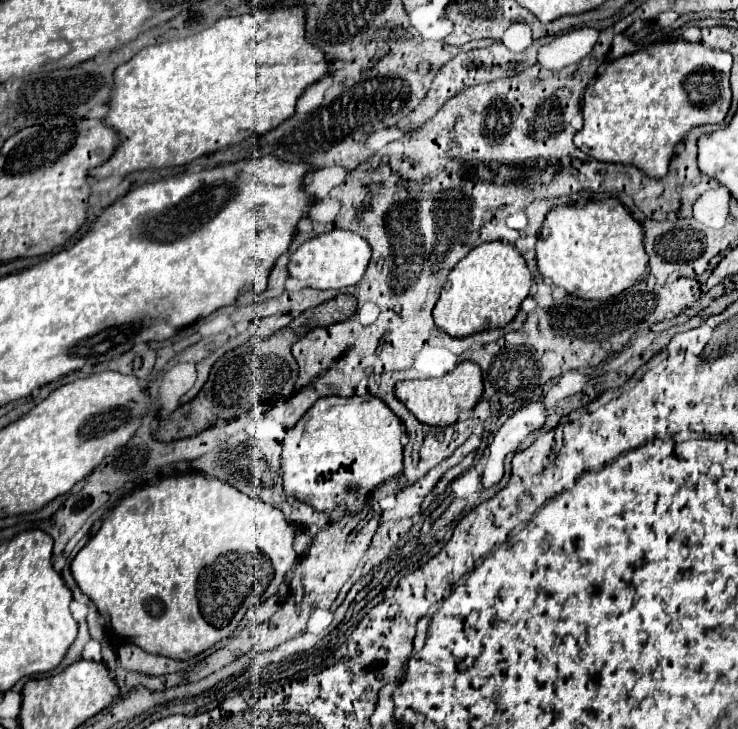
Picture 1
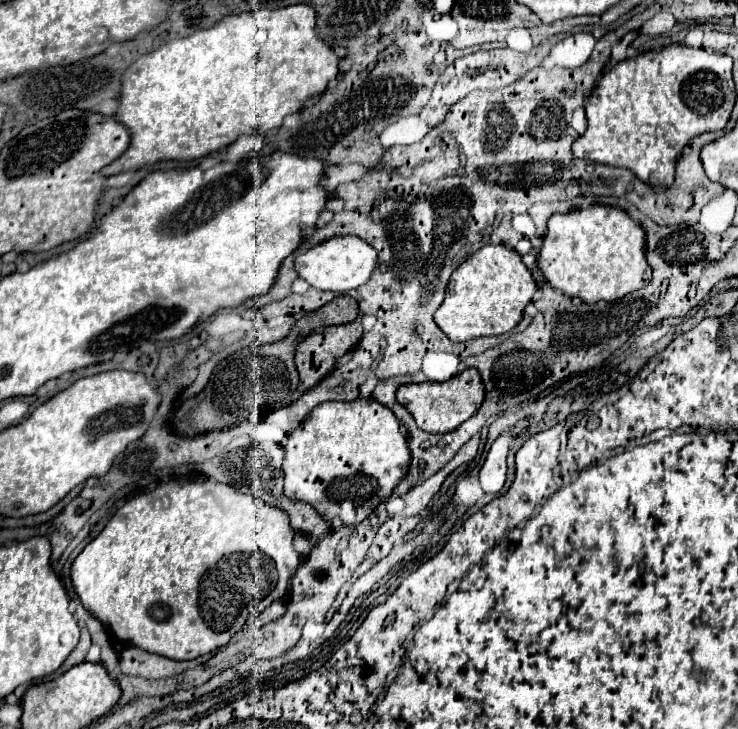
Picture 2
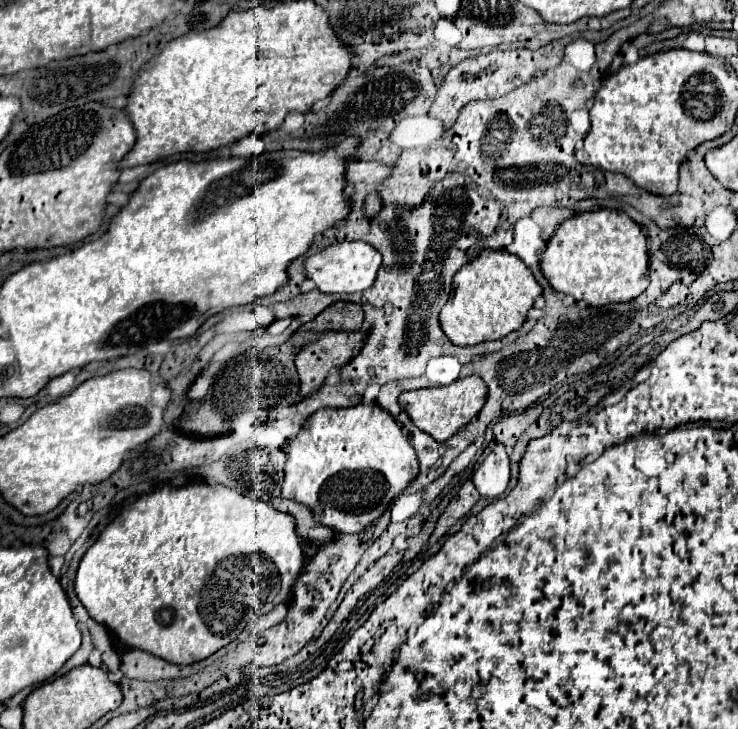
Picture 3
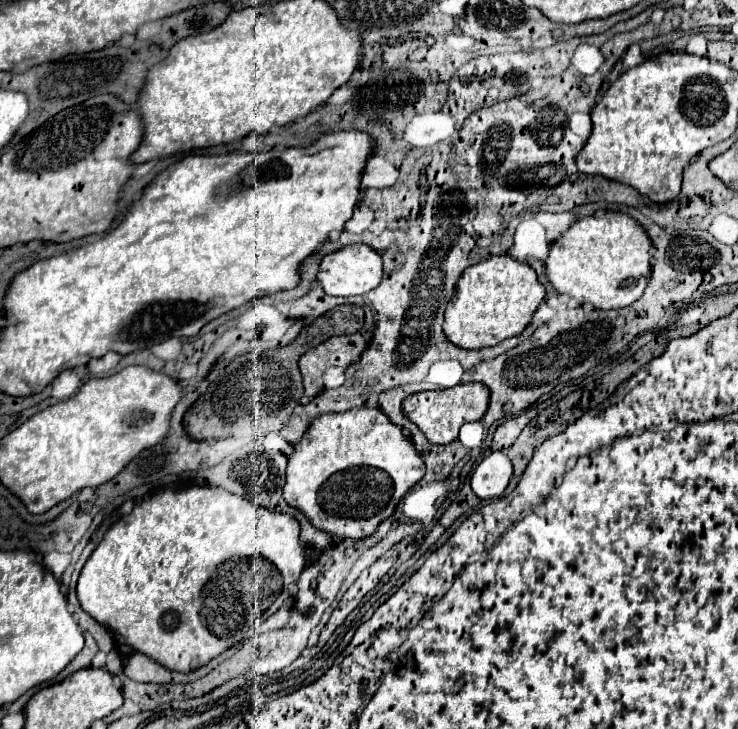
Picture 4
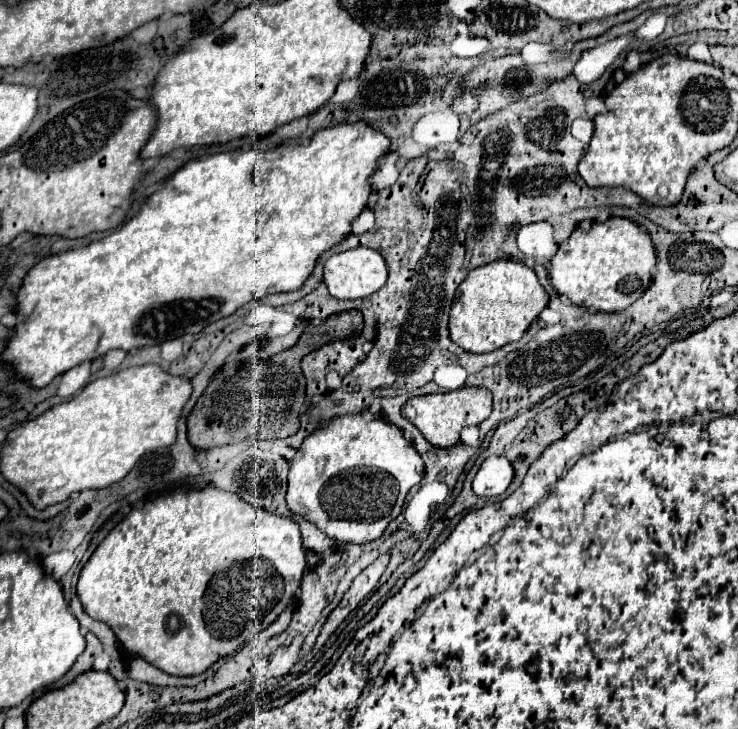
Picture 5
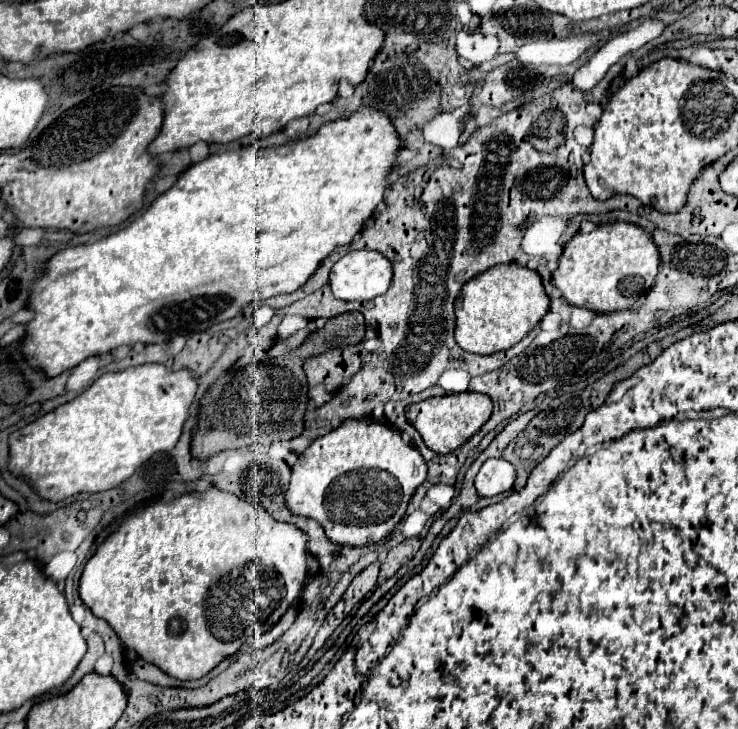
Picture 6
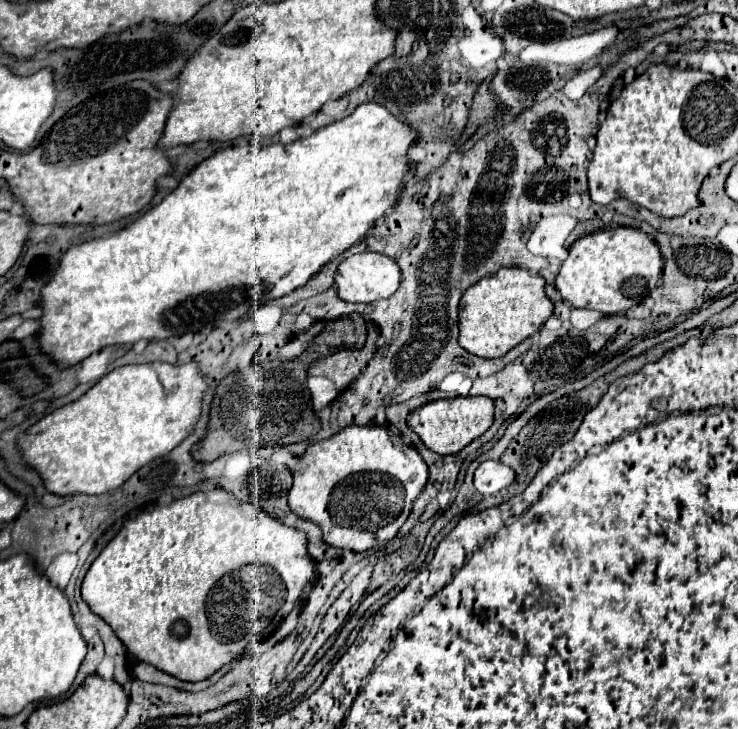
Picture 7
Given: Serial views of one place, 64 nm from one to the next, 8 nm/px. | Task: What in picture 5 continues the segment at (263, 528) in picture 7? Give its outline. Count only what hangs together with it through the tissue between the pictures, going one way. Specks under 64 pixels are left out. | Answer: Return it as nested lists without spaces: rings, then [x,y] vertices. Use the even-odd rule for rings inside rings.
[[[206,486],[202,490],[164,494],[154,500],[144,502],[144,506],[140,506],[140,508],[132,508],[132,512],[112,528],[112,532],[102,540],[102,544],[94,550],[92,558],[82,568],[78,586],[76,586],[76,594],[78,594],[82,608],[94,620],[108,624],[128,652],[142,656],[144,660],[148,660],[150,664],[158,666],[160,670],[164,670],[172,676],[194,676],[194,674],[206,672],[216,660],[230,656],[248,638],[252,638],[262,628],[270,626],[278,618],[278,614],[286,608],[288,600],[296,594],[300,580],[304,576],[304,570],[306,570],[306,550],[302,546],[300,528],[294,520],[276,516],[260,506],[254,506],[254,504],[242,500],[234,492],[226,492],[216,486]]]

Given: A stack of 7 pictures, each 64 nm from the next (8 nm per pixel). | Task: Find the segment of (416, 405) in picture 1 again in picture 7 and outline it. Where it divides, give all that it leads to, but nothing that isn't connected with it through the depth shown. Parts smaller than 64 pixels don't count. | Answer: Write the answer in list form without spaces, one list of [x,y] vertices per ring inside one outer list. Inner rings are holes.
[[[456,396],[428,402],[408,414],[408,426],[436,454],[456,454],[474,438],[484,434],[494,420],[494,404],[486,396]]]

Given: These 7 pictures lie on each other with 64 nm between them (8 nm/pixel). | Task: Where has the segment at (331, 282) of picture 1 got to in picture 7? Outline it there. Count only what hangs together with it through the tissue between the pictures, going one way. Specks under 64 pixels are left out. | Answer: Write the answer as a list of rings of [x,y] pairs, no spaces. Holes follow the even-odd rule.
[[[360,252],[352,254],[346,260],[340,262],[336,274],[334,274],[334,286],[342,300],[346,302],[376,302],[380,298],[388,298],[398,290],[400,284],[400,268],[396,262],[384,254],[378,252]]]

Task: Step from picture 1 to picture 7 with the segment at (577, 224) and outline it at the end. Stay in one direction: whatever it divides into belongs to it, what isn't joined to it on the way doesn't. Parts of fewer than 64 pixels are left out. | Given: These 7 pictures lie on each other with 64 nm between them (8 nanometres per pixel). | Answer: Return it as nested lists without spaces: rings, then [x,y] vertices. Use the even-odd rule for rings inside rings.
[[[616,226],[578,238],[570,246],[568,258],[562,262],[554,284],[562,298],[574,308],[598,310],[606,316],[622,314],[650,294],[662,274],[662,266],[664,262],[656,242],[652,242],[642,230]]]

